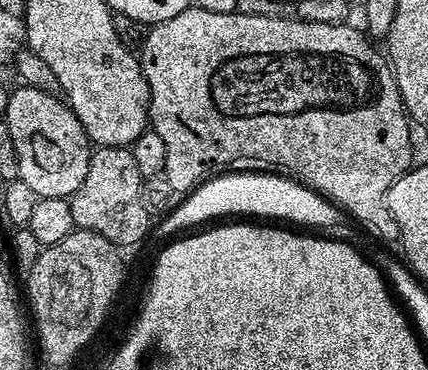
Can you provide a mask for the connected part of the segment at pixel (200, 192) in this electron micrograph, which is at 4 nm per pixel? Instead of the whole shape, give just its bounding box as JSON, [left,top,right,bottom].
[152,171,367,257]

